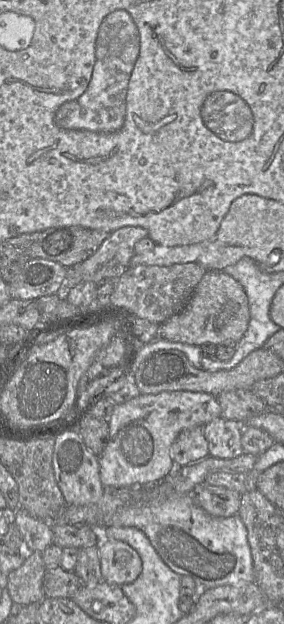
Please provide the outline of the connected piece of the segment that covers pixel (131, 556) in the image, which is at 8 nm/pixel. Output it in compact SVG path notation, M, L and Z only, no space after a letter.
M100 539L98 544L102 580L124 585L134 582L142 571L139 554L127 543L115 539Z

